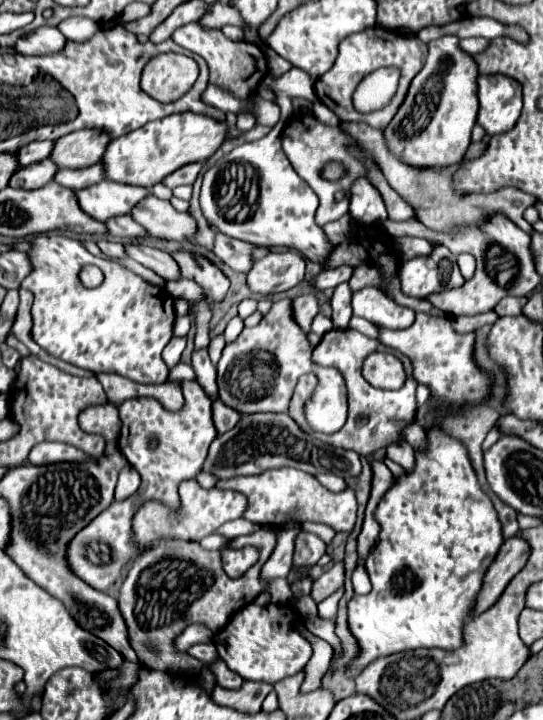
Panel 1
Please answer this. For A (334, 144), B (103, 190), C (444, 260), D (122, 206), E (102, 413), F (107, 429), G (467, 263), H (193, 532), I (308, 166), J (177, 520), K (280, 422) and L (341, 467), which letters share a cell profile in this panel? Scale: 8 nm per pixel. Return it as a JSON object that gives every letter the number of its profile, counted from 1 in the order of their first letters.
{"A":1,"B":2,"C":3,"D":2,"E":4,"F":4,"G":5,"H":6,"I":1,"J":6,"K":7,"L":7}

